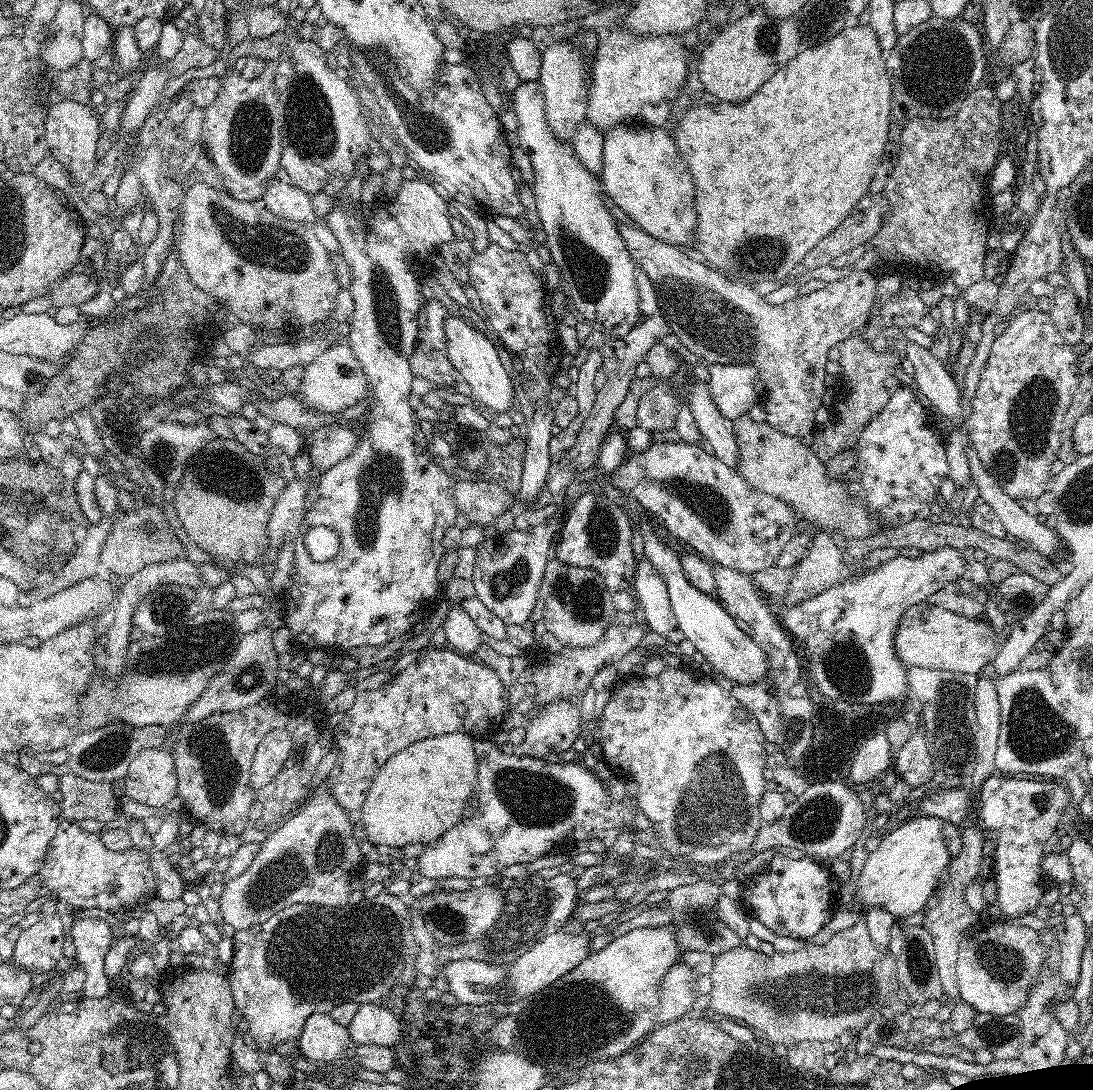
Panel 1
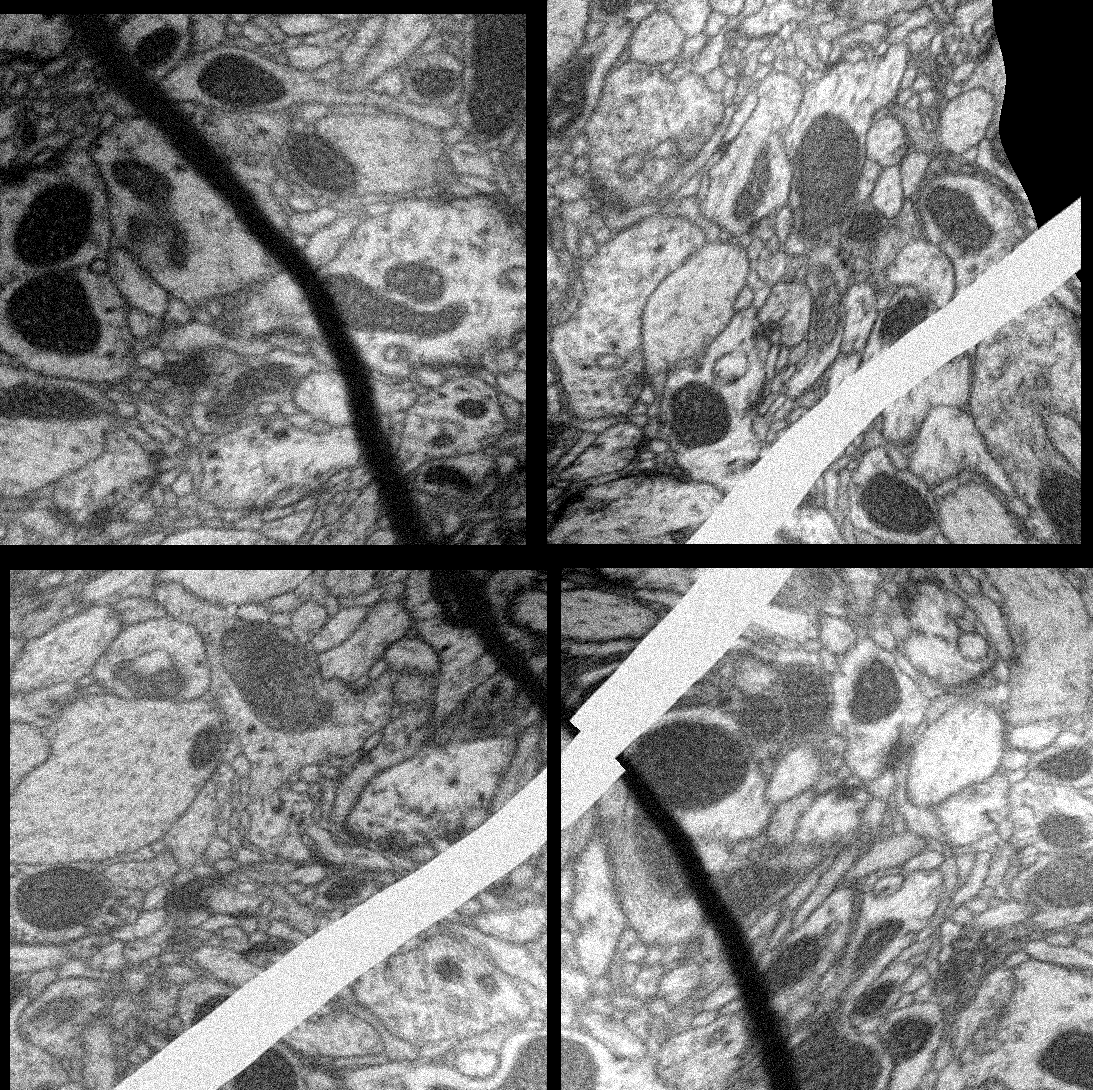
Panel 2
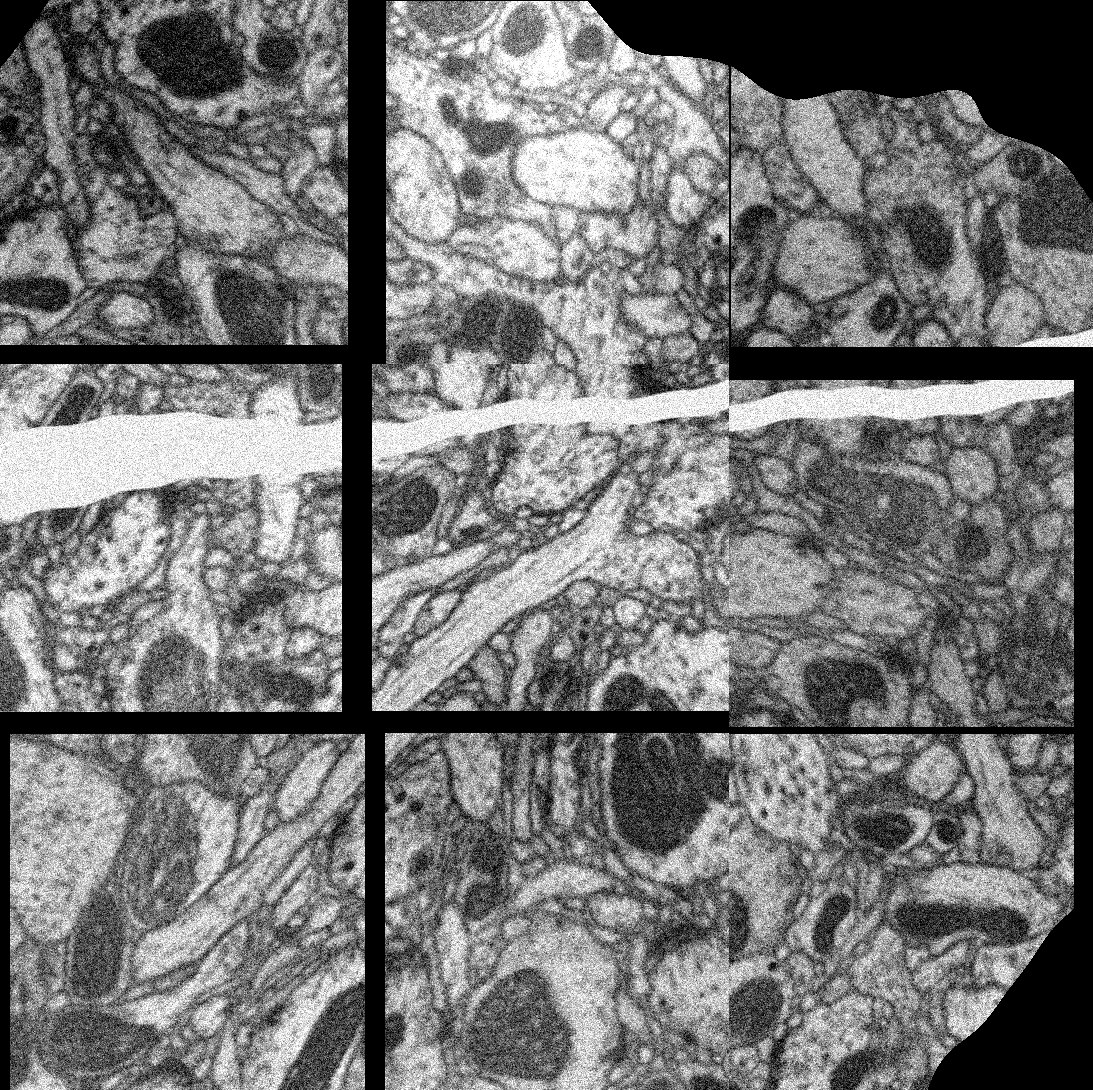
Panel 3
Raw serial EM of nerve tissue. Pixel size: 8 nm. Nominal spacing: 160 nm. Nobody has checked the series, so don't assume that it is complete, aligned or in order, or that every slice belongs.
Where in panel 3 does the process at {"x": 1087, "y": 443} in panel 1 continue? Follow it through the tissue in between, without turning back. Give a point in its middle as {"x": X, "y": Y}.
{"x": 11, "y": 333}

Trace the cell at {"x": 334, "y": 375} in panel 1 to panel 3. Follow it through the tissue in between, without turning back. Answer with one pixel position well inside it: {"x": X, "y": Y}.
{"x": 610, "y": 912}

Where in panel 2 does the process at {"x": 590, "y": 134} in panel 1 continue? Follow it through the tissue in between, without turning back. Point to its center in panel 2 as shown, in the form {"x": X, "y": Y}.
{"x": 133, "y": 609}

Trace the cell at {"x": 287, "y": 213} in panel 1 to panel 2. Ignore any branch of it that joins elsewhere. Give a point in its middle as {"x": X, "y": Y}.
{"x": 142, "y": 293}

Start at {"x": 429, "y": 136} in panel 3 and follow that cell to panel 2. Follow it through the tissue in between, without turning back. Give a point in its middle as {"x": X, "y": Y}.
{"x": 971, "y": 812}

